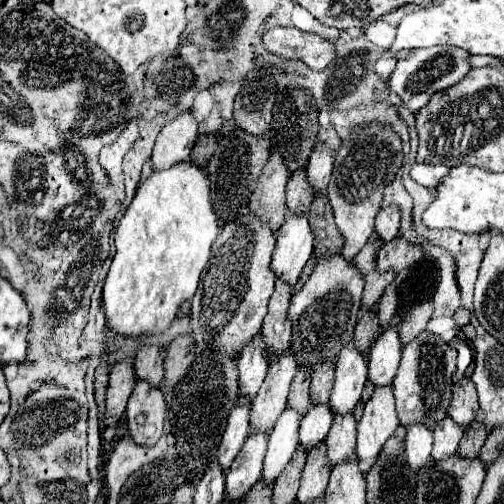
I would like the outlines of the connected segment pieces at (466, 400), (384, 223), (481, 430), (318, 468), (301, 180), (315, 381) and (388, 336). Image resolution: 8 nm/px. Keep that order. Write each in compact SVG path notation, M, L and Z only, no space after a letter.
M463 379L455 389L453 389L453 397L451 397L451 405L449 405L449 415L453 417L453 421L461 423L461 425L469 425L475 419L475 411L479 409L479 401L477 401L477 393L475 393L475 385L471 379Z
M389 205L379 211L375 219L375 233L383 241L391 241L399 233L399 225L401 225L401 207Z
M475 419L467 429L465 429L465 435L459 443L459 455L461 457L477 457L479 455L479 449L483 447L483 441L487 437L487 429L483 425L483 421Z
M327 443L319 445L319 449L311 449L311 453L307 453L307 463L305 463L305 469L301 475L297 499L301 503L307 503L311 499L321 497L327 489L331 469L333 467L327 459Z
M299 169L299 173L293 173L287 183L287 209L295 213L309 213L311 201L313 193L311 185L307 185L307 171Z
M315 365L311 375L311 403L327 403L335 379L335 365Z
M383 327L369 353L369 381L373 385L389 385L401 359L401 337L397 327Z

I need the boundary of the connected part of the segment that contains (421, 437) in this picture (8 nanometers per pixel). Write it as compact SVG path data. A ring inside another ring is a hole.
M407 425L405 435L405 451L407 451L407 465L411 469L419 469L431 457L431 437L433 433L425 425Z

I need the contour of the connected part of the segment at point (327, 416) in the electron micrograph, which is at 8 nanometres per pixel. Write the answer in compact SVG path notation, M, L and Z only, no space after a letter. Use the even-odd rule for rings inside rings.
M311 405L311 409L307 411L307 417L303 417L301 421L301 429L299 429L299 443L309 451L311 447L315 447L317 443L321 443L331 427L331 409L327 409L327 405Z

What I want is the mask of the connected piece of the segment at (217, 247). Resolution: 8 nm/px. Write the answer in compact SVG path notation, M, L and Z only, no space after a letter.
M241 213L223 227L213 243L213 253L199 281L199 289L191 299L191 333L199 345L221 347L229 355L237 355L261 331L275 283L275 273L271 273L271 257L275 253L273 235L267 229L267 221L253 213Z

